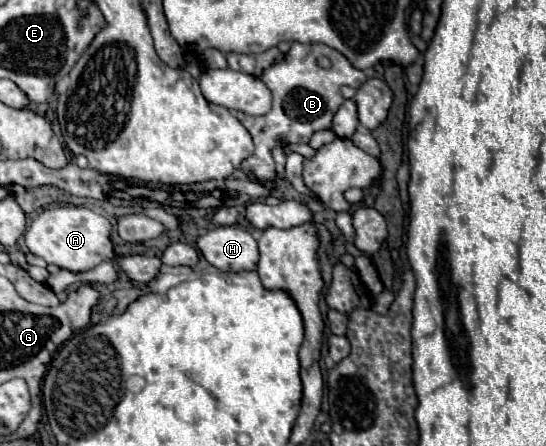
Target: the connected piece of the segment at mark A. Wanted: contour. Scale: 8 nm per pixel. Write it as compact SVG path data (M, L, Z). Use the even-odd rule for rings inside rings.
M57 206L43 210L31 222L25 232L25 244L47 264L55 264L71 272L87 272L99 266L103 260L113 258L113 244L109 236L111 224L103 214L97 214L85 206Z

